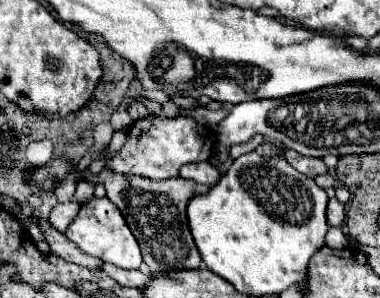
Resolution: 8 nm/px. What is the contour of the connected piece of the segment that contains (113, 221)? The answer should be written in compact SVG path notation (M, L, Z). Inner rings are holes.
M92 198L90 202L84 202L72 220L72 224L66 230L68 240L78 244L84 252L90 256L96 256L104 262L110 262L120 268L140 268L142 256L136 238L132 236L130 228L126 226L126 220L121 212L108 198Z

